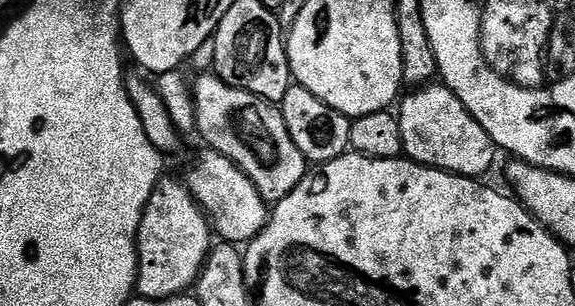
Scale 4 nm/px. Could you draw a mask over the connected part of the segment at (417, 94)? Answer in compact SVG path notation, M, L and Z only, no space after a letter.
M426 84L410 92L410 95L407 93L397 107L405 157L411 162L449 174L481 179L482 174L488 173L494 166L495 144L445 84L434 85Z

